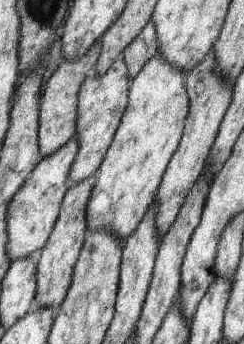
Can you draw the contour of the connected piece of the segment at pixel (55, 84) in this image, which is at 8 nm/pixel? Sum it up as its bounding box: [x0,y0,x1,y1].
[36,41,99,159]

